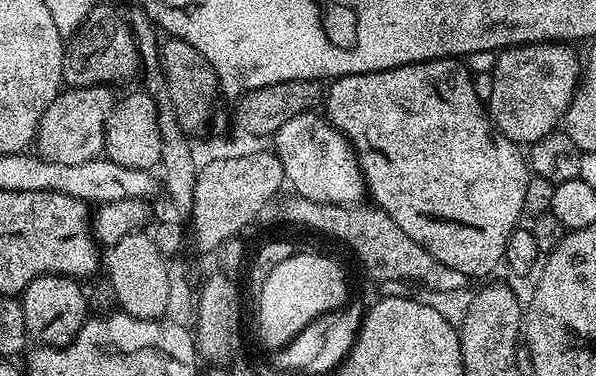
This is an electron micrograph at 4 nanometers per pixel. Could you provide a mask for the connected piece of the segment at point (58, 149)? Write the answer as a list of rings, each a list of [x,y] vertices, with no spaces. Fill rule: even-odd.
[[[107,85],[77,86],[65,89],[52,101],[40,121],[38,153],[58,164],[82,164],[105,153],[106,128],[112,115],[114,97]]]

